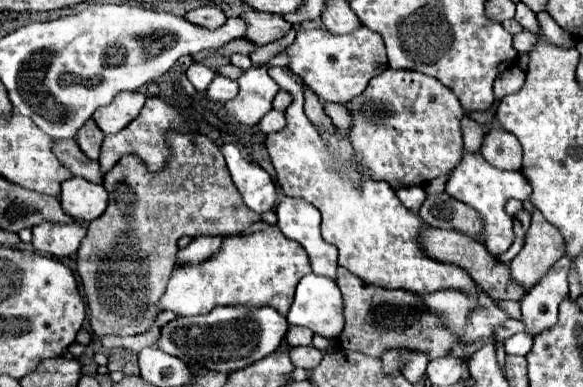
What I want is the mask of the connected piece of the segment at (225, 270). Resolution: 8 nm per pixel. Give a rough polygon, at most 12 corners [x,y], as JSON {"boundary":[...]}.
{"boundary":[[276,225],[224,237],[176,267],[158,307],[272,305],[286,315],[312,271]]}

